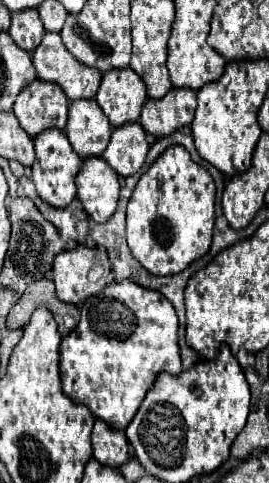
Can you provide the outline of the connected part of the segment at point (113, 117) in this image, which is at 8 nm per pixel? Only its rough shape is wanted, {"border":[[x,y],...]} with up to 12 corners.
{"border":[[133,69],[103,75],[95,101],[113,127],[139,119],[145,83]]}

